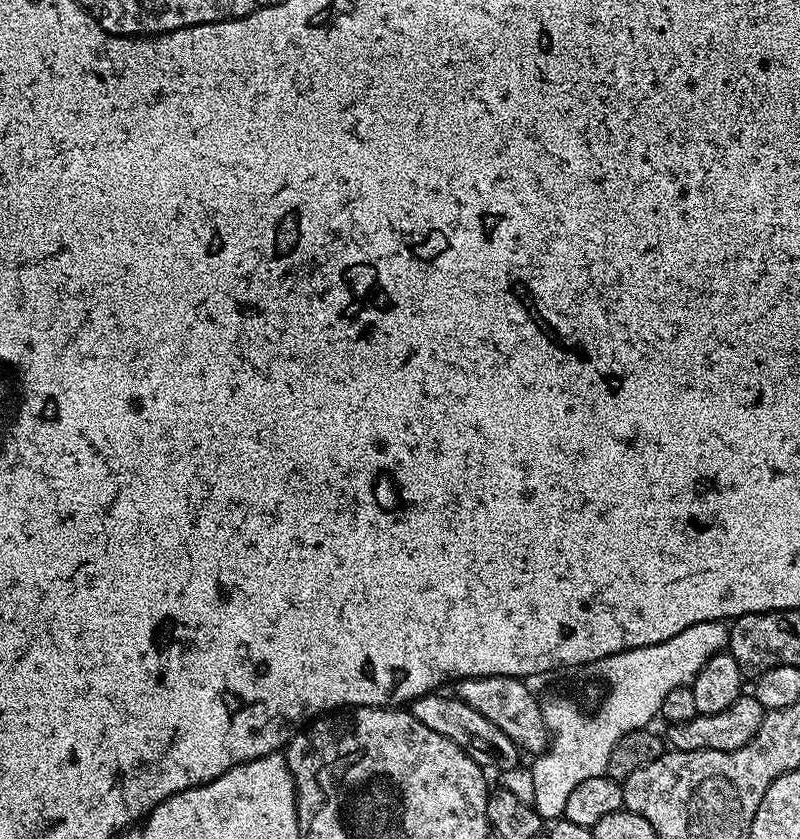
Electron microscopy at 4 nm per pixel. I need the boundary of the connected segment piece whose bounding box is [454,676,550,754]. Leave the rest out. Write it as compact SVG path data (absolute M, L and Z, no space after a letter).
M479 676L474 679L459 680L455 683L454 694L471 709L478 710L482 718L494 722L510 742L514 742L521 753L539 754L550 743L548 727L544 721L541 701L527 688L525 681L518 676Z

